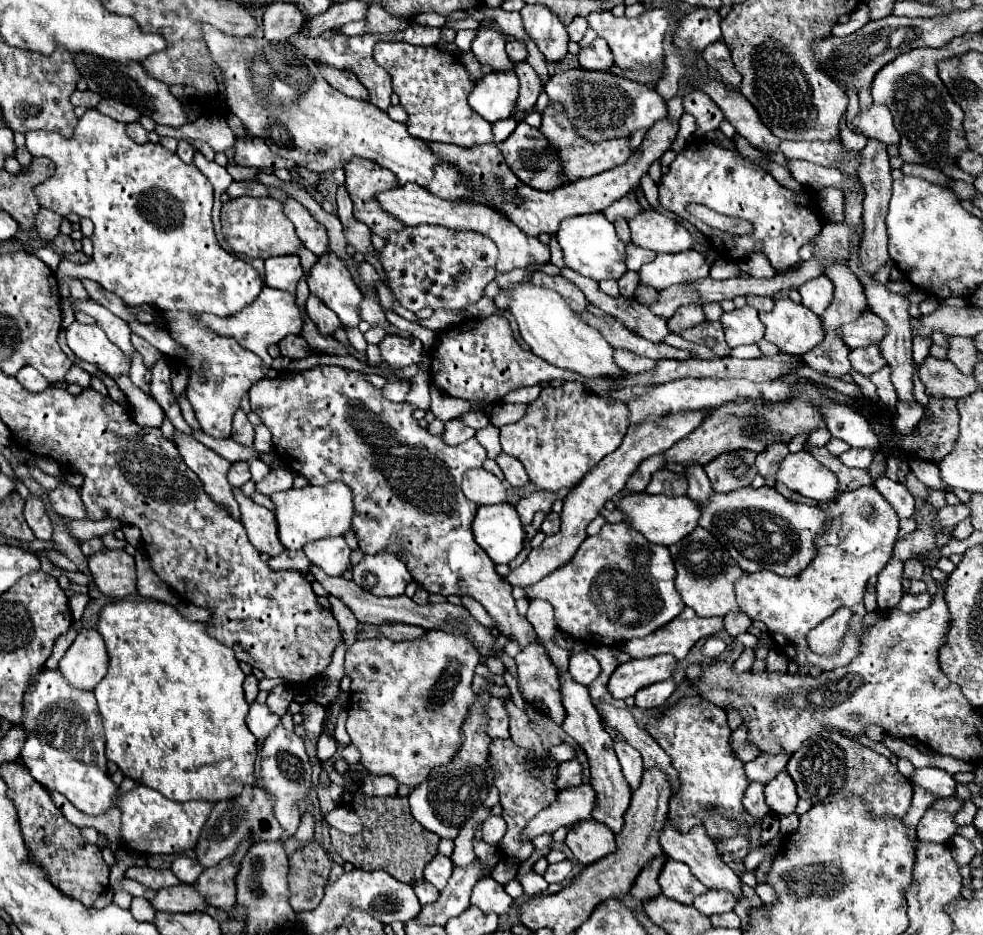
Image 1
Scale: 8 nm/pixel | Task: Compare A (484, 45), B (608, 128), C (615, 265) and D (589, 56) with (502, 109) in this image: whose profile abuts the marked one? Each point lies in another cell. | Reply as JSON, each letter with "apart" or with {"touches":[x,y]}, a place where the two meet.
{"A":{"touches":[503,71]},"B":"apart","C":"apart","D":"apart"}

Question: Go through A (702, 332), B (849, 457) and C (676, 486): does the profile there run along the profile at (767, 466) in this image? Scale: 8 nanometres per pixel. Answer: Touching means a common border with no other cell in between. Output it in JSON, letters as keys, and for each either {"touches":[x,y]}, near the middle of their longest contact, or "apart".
{"A":"apart","B":"apart","C":"apart"}

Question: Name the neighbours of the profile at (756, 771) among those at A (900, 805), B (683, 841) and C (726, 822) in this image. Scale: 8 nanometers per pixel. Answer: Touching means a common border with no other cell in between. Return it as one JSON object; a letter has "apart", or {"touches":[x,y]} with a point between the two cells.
{"A":{"touches":[788,762]},"B":"apart","C":{"touches":[746,774]}}

